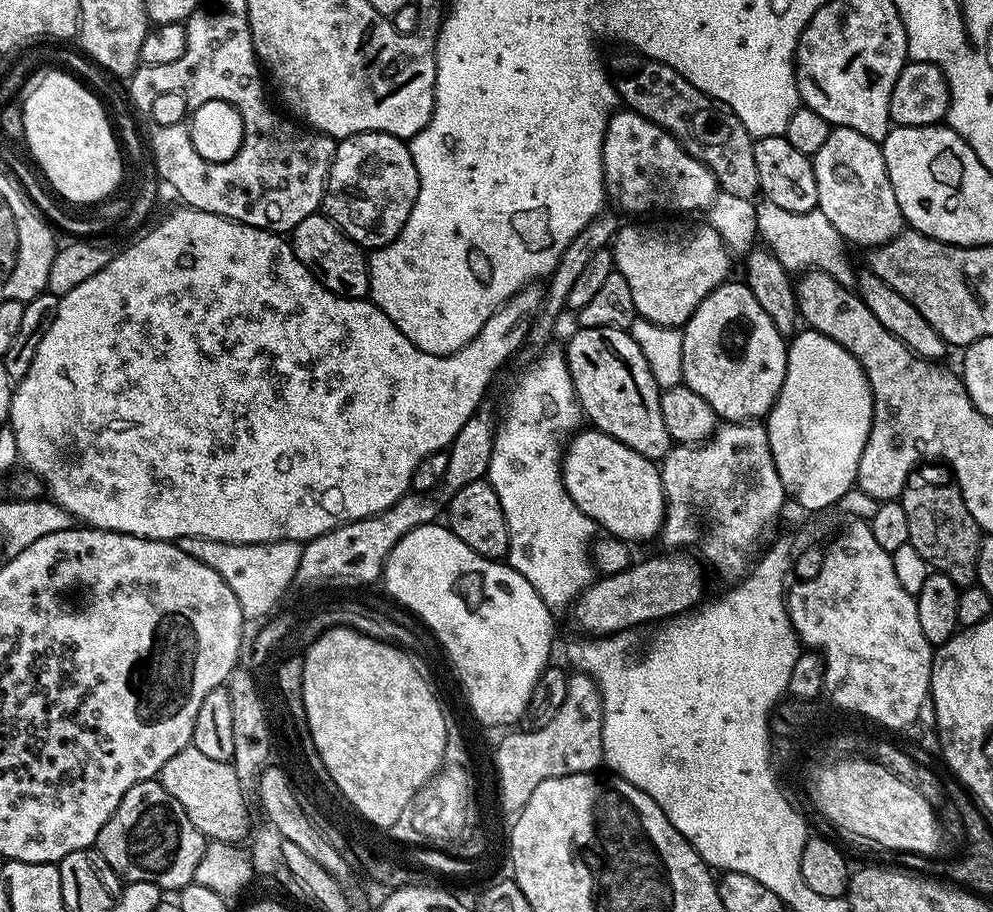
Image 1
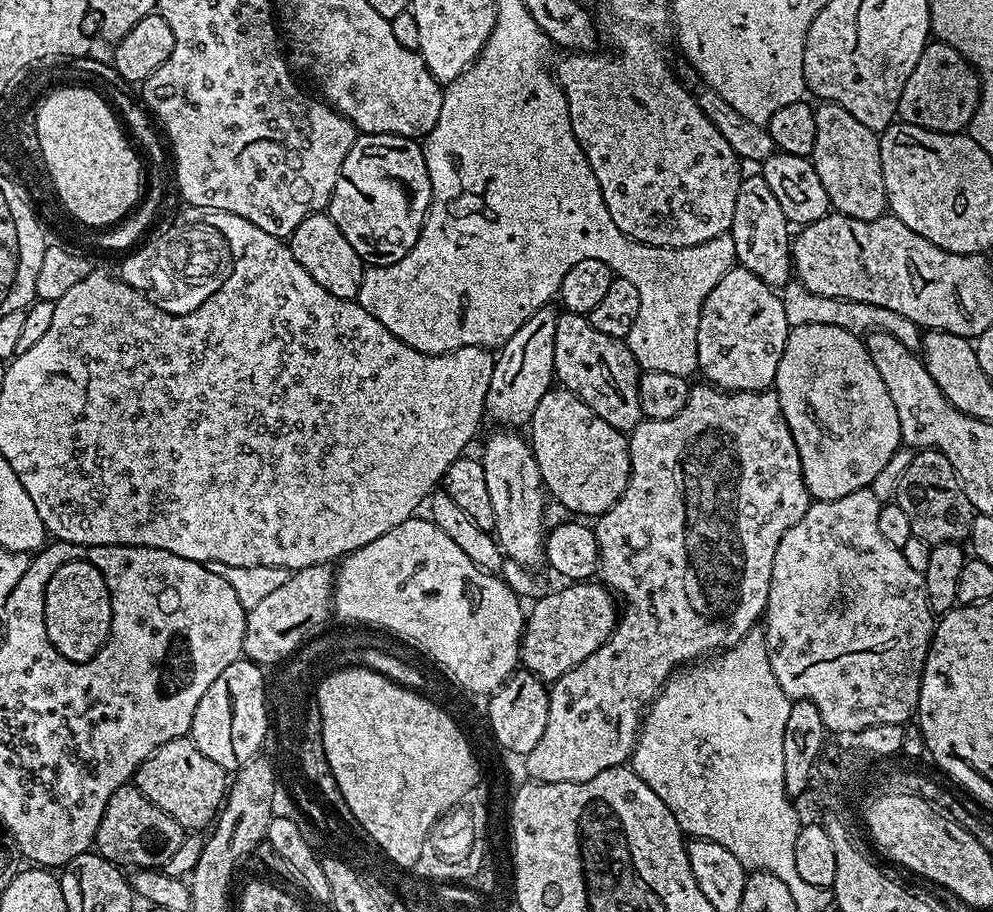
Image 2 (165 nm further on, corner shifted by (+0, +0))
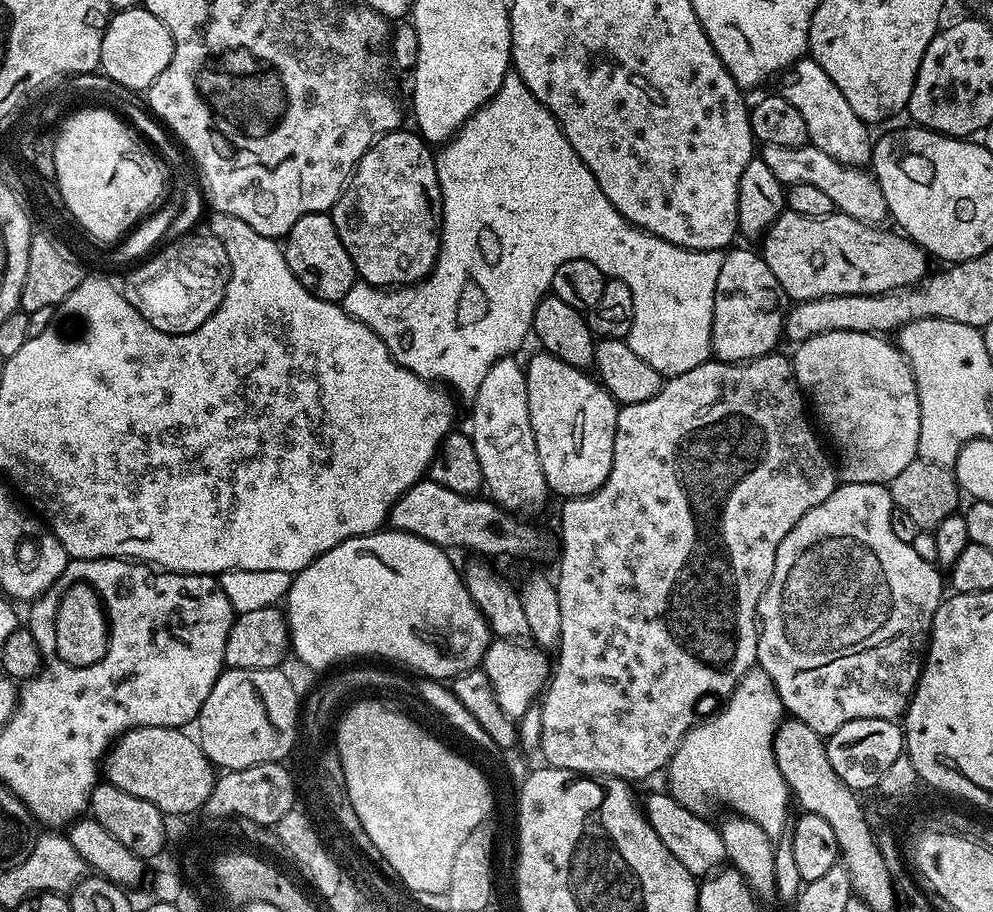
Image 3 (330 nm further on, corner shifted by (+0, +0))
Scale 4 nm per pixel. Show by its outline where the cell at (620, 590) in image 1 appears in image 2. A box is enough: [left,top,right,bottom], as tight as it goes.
[520,582,618,682]

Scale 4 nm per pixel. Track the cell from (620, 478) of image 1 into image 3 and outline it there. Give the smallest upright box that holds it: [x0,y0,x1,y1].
[525,350,620,498]

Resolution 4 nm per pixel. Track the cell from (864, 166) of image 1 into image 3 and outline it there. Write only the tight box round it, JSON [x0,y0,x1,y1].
[778,60,874,166]

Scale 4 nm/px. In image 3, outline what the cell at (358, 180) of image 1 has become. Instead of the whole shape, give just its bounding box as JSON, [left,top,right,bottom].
[330,131,442,288]

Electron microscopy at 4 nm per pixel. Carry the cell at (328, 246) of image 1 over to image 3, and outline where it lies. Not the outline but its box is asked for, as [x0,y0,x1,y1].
[282,212,357,302]

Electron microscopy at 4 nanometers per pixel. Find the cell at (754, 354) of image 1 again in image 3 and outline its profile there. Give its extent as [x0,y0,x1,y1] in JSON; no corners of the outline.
[711,248,790,364]

